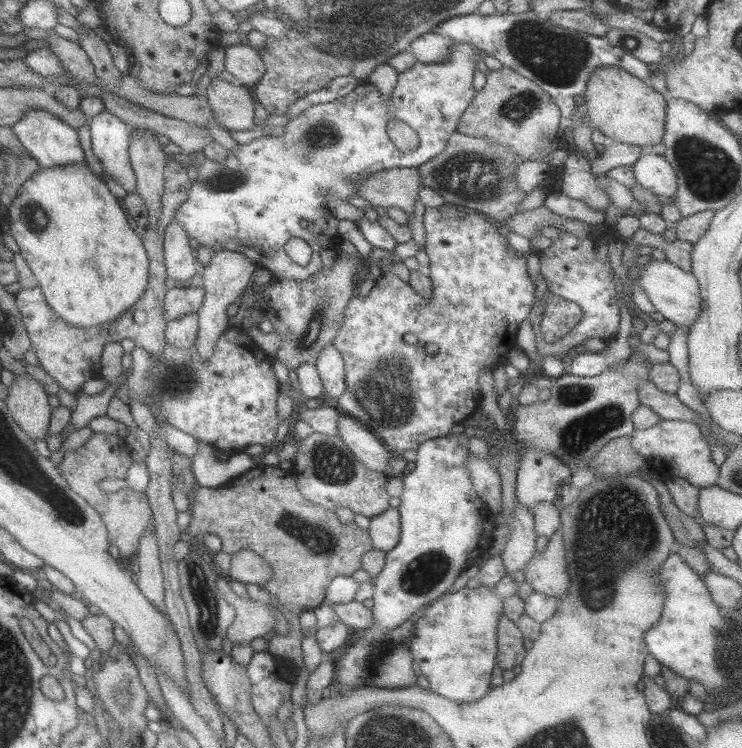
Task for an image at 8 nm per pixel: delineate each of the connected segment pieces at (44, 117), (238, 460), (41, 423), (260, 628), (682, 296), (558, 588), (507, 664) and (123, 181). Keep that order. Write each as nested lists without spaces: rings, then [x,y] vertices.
[[[26,110],[24,116],[12,125],[16,139],[28,154],[37,160],[39,166],[51,167],[58,165],[81,165],[86,163],[82,146],[79,142],[78,131],[72,126],[50,114],[48,110]]]
[[[197,439],[197,451],[192,458],[191,469],[200,486],[211,489],[224,486],[234,477],[256,467],[256,462],[244,452],[230,456],[227,461],[219,461],[213,457],[215,449],[209,442]]]
[[[25,373],[14,374],[14,381],[9,387],[8,395],[6,396],[6,404],[12,413],[12,418],[20,425],[20,428],[30,437],[34,442],[36,438],[45,440],[47,437],[47,428],[50,422],[52,408],[48,404],[49,394],[44,391],[42,385],[38,380],[34,379],[32,375]]]
[[[223,574],[217,580],[219,594],[222,594],[224,600],[235,610],[235,618],[228,628],[226,638],[234,645],[239,642],[250,643],[256,638],[262,638],[276,625],[272,610],[268,610],[269,606],[266,604],[240,598],[233,592],[229,582],[230,579]]]
[[[652,259],[644,266],[644,271],[638,276],[639,284],[652,302],[656,311],[662,314],[666,320],[677,325],[692,326],[700,316],[703,304],[701,301],[701,288],[695,274],[682,270],[672,264],[668,259],[657,261]]]
[[[560,530],[551,536],[544,552],[536,552],[524,567],[525,581],[535,592],[562,600],[570,590],[570,576],[566,570],[566,550]]]
[[[504,616],[498,621],[498,654],[497,663],[500,668],[512,669],[521,664],[527,651],[524,648],[524,636],[518,626]]]
[[[107,109],[89,121],[94,155],[102,162],[104,171],[108,171],[128,194],[132,194],[137,185],[129,156],[133,126],[125,124]]]

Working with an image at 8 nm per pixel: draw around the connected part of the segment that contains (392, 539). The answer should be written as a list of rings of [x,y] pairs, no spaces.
[[[390,507],[382,514],[371,518],[369,535],[373,542],[373,549],[392,551],[401,535],[401,514],[397,508]]]

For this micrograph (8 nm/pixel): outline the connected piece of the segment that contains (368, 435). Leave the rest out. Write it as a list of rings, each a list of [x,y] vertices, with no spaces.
[[[342,413],[338,417],[337,434],[348,448],[370,470],[381,472],[387,477],[388,459],[393,455],[386,449],[385,443],[361,421]]]

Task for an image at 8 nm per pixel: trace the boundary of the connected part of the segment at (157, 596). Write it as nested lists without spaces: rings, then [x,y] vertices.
[[[154,524],[154,529],[149,531],[146,529],[140,537],[140,546],[136,555],[136,562],[140,566],[140,572],[137,574],[137,584],[140,593],[144,595],[148,602],[158,608],[158,611],[169,619],[166,612],[165,588],[163,584],[163,573],[159,558],[159,547],[157,543],[157,534]]]

